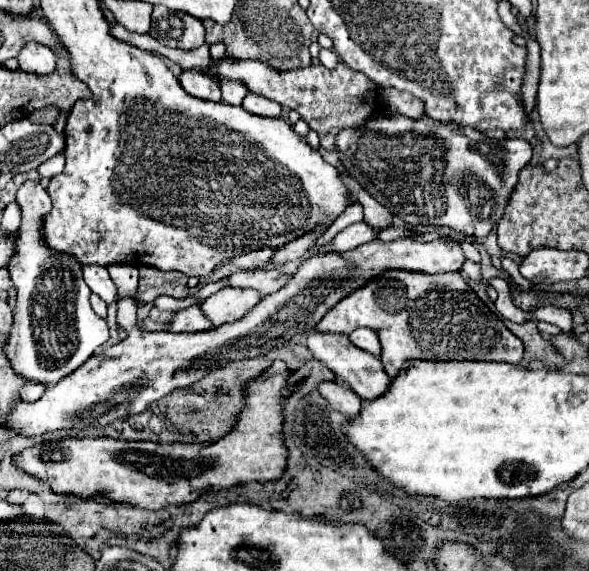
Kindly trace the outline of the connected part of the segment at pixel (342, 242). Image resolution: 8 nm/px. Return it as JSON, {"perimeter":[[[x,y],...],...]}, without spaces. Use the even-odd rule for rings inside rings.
{"perimeter":[[[364,221],[362,223],[354,223],[354,225],[342,229],[332,239],[332,249],[334,251],[346,251],[346,249],[352,249],[352,247],[358,247],[360,243],[372,241],[372,239],[376,239],[376,235]]]}

